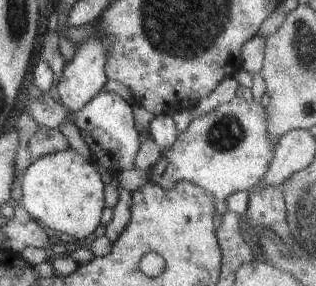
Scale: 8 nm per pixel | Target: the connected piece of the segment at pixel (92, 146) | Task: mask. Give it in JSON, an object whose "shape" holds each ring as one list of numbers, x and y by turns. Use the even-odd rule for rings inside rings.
{"shape":[[100,92,81,110,75,111,75,126,90,150,90,160,104,173,118,174,135,168,135,155,139,150,140,138,133,122,132,105,116,93]]}

